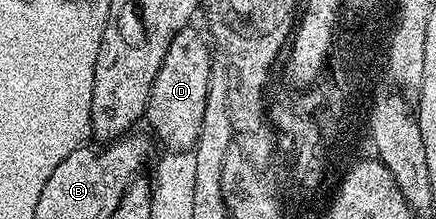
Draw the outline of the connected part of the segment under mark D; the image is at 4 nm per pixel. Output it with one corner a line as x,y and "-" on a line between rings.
190,26
185,28
179,34
175,34
175,38
171,38
171,46
167,46
167,58
163,58
163,66
159,66
159,74
155,74
155,82
151,86
151,98
147,102
147,110
144,114
144,119
149,120
149,124
153,127
152,135
155,137
157,135
157,140
162,144
164,151
168,152
192,152
194,148
200,142
200,131
203,130
203,116
204,112
207,110
207,100
208,100
208,90
209,83
211,82
211,72
212,72
212,58
210,56
210,45
207,43
206,37
200,36
195,30
196,27

